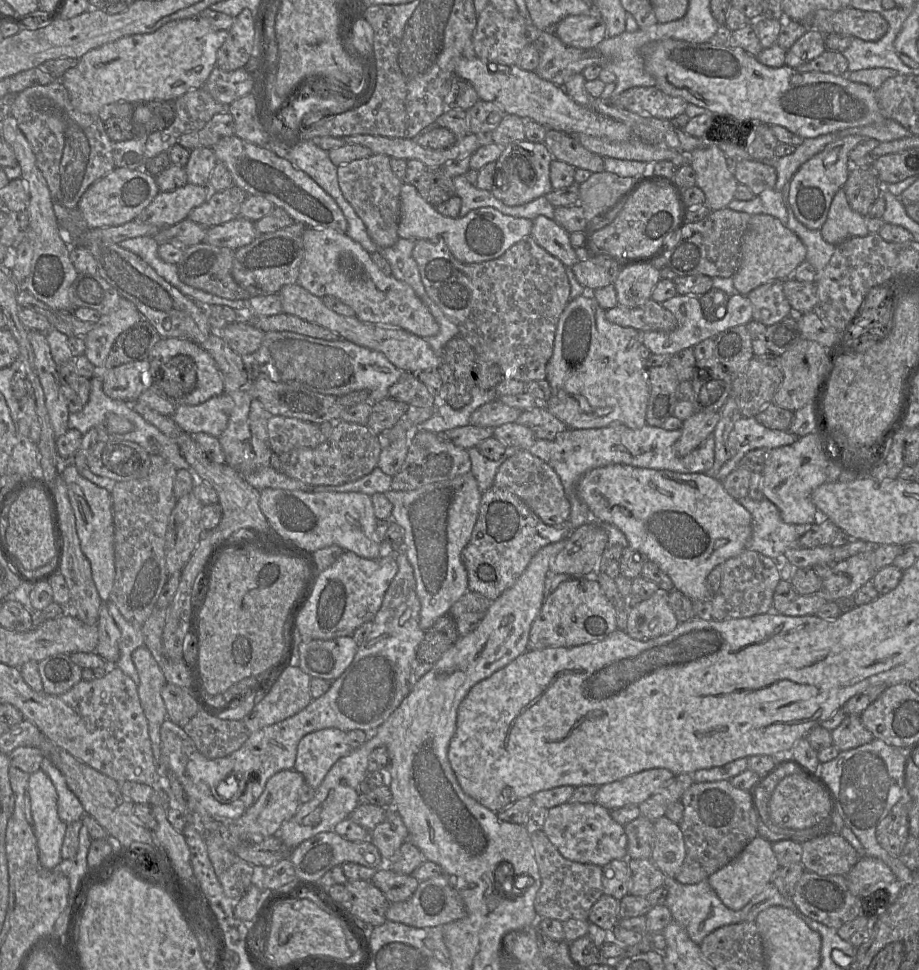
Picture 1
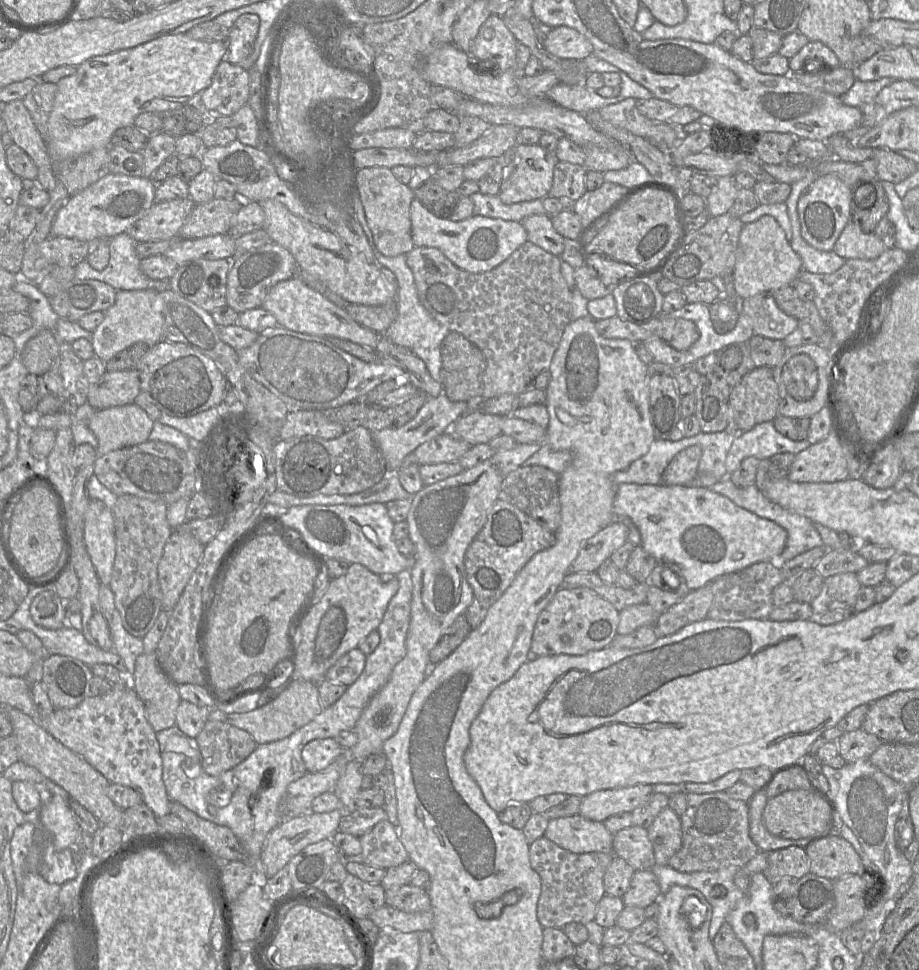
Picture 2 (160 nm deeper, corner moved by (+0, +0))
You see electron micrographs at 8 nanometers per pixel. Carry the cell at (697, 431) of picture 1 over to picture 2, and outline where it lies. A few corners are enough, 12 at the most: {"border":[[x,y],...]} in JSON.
{"border":[[689,446],[662,474],[665,485],[689,485],[702,449]]}

